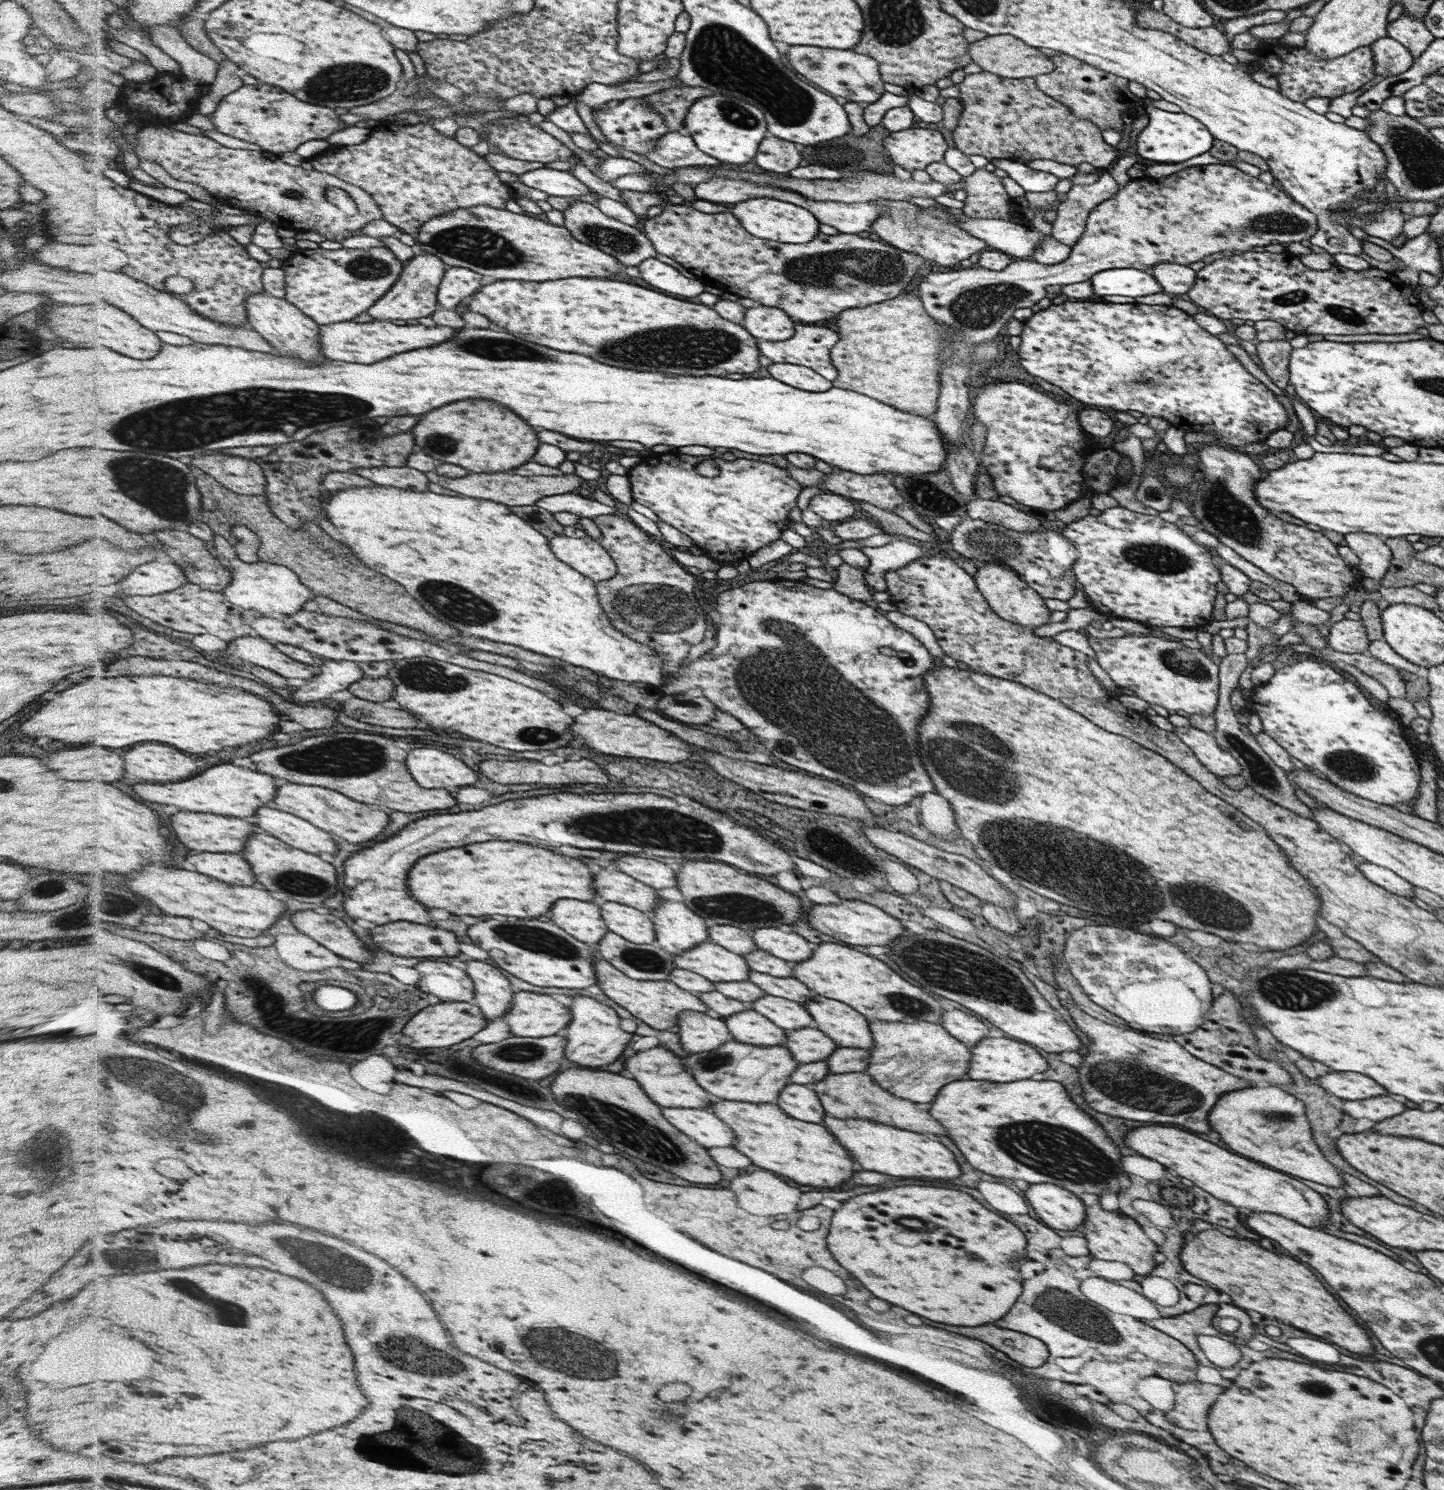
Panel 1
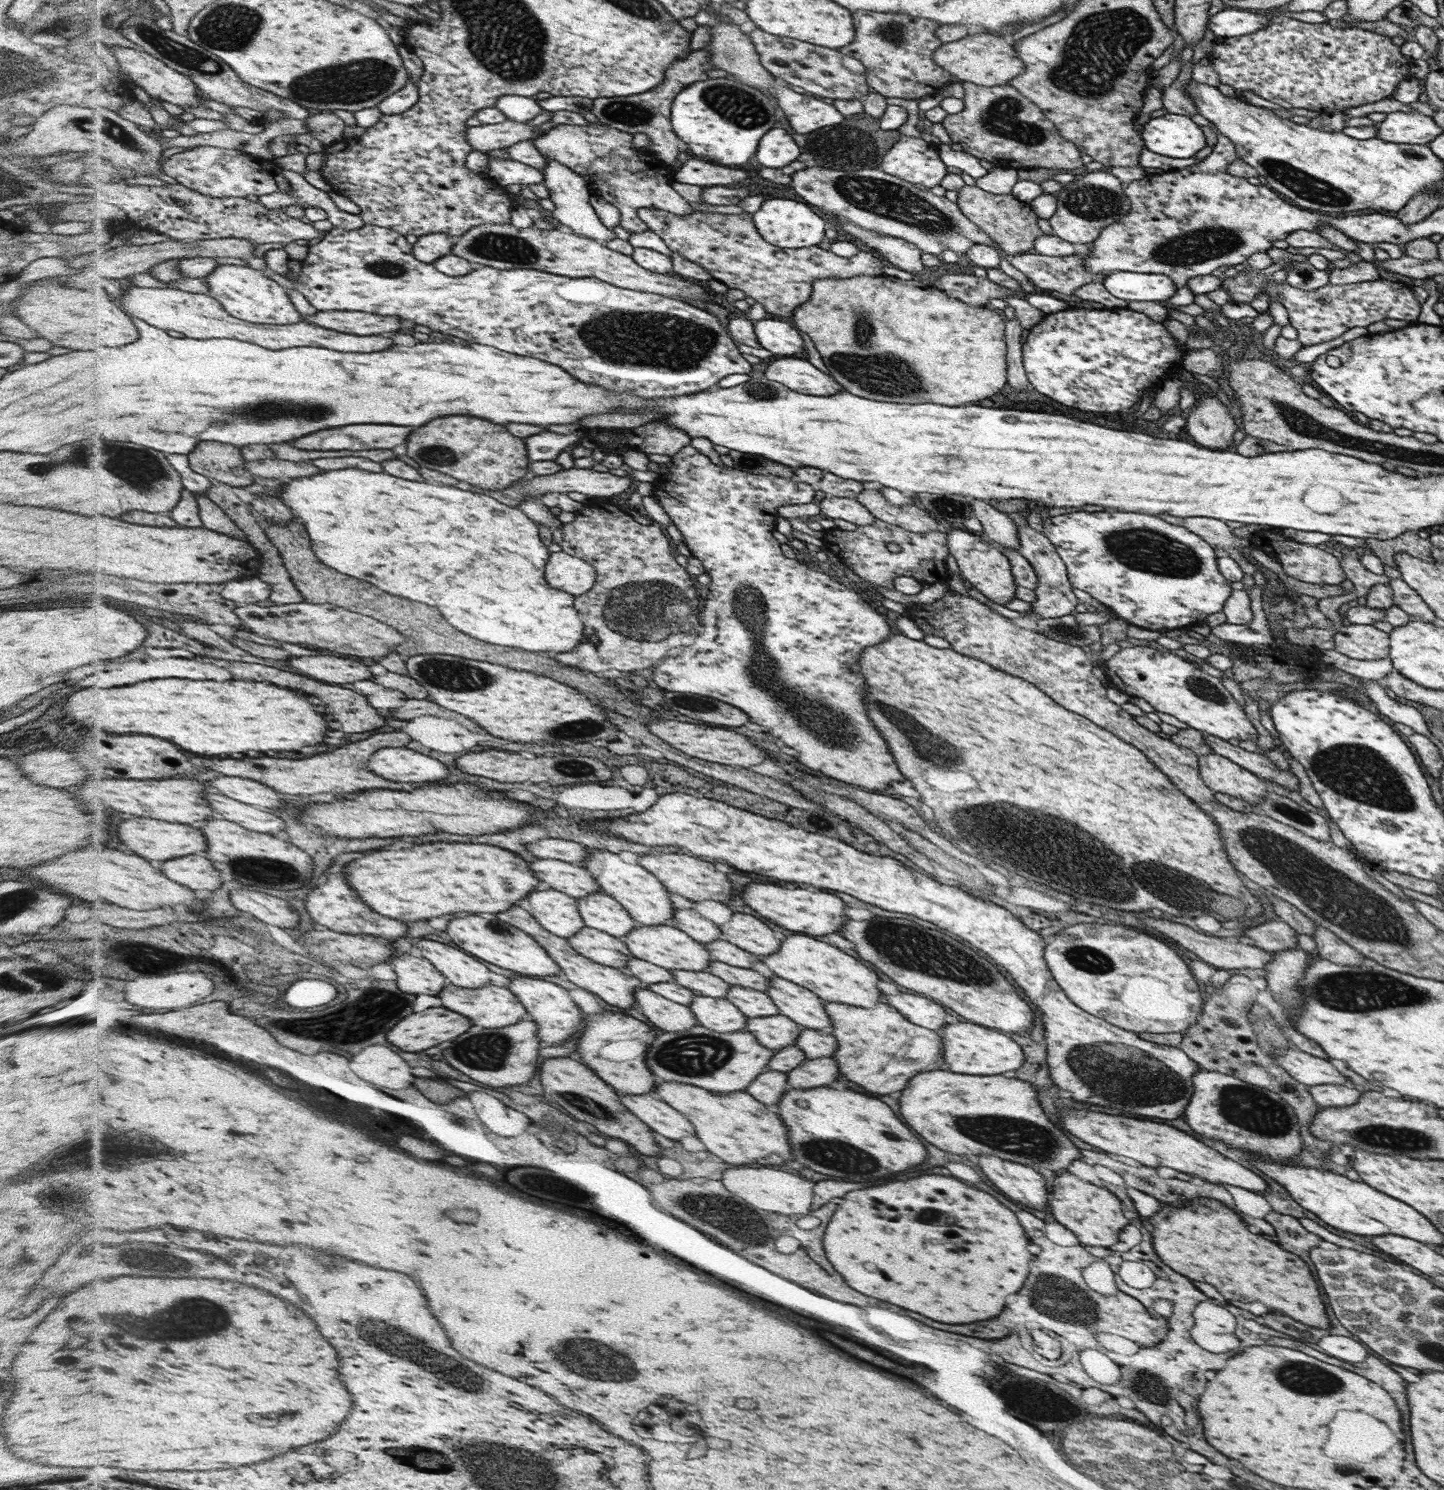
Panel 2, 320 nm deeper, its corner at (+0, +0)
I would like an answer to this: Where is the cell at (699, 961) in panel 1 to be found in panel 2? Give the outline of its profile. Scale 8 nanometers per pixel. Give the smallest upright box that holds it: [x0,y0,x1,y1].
[624,926,712,971]

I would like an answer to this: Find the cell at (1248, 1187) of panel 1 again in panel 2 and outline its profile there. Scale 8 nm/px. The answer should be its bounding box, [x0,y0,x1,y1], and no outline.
[1058,1108,1266,1192]

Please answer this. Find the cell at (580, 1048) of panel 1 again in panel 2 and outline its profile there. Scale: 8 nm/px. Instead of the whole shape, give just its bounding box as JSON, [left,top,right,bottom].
[507,975,584,1044]

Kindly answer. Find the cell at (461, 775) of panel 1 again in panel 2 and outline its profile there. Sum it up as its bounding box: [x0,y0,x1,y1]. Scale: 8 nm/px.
[372,748,448,782]

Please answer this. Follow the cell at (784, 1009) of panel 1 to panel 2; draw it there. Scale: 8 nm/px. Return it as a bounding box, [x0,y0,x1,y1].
[725,985,780,1019]

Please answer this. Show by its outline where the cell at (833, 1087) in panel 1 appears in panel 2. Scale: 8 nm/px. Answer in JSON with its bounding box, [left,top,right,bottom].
[785,1057,840,1089]

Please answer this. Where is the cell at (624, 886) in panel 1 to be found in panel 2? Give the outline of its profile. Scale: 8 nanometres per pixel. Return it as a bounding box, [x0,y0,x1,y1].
[532,858,603,900]

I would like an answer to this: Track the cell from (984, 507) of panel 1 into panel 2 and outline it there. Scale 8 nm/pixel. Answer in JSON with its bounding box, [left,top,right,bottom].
[1017,525,1080,619]

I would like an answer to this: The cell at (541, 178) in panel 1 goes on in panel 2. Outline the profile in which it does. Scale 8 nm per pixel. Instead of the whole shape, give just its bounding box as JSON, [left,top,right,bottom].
[486,157,544,189]

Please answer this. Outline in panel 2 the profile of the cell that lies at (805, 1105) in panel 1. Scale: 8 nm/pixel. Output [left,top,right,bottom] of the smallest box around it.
[746,1068,790,1104]

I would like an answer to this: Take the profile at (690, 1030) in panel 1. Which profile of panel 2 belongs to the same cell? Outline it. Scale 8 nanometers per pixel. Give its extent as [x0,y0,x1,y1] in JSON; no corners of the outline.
[634,989,697,1032]

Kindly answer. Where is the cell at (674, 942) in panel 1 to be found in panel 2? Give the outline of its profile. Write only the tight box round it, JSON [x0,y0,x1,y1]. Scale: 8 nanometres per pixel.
[581,850,675,926]

